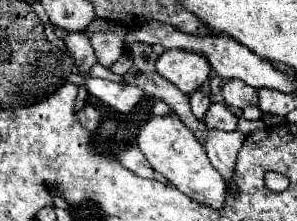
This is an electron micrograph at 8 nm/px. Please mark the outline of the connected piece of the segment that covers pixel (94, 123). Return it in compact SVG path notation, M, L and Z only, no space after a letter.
M87 104L87 106L83 106L83 108L77 112L77 118L79 118L79 124L81 124L83 128L87 128L87 130L91 130L91 132L97 132L103 116L101 116L101 110L99 110L97 106Z

